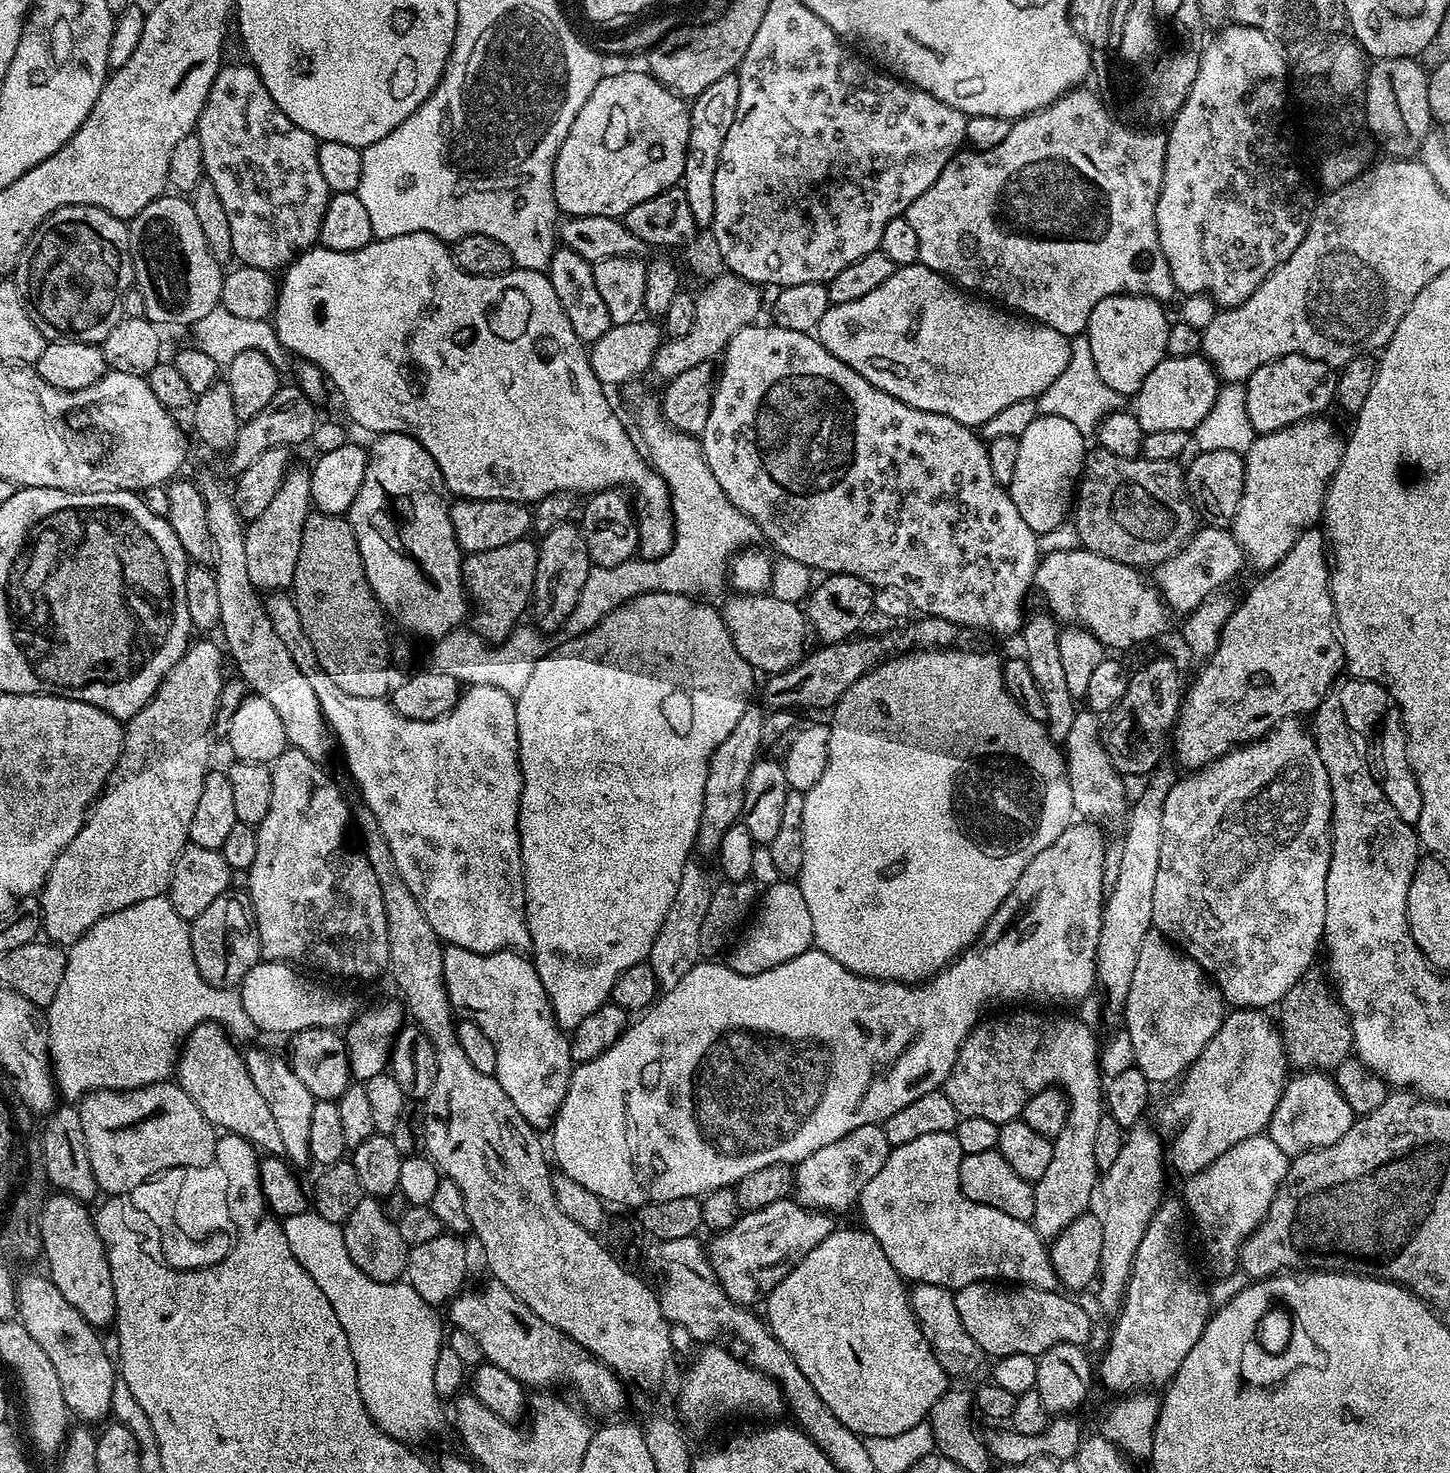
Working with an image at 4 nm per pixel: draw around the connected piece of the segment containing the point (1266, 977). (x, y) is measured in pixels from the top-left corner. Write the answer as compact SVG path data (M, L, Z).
M1289 718L1278 722L1264 736L1235 746L1224 755L1212 760L1204 768L1189 771L1180 776L1169 791L1162 807L1161 858L1154 883L1152 928L1168 937L1185 956L1189 956L1203 972L1208 973L1223 992L1225 1001L1233 1009L1259 1008L1268 1010L1279 1005L1290 986L1298 982L1313 967L1316 948L1321 947L1326 922L1326 874L1330 870L1332 853L1332 791L1330 778L1326 778L1326 766L1318 758L1311 731L1300 725L1301 721Z

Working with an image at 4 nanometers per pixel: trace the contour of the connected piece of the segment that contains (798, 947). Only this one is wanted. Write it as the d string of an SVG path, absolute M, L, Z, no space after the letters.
M780 878L763 889L751 920L747 925L748 933L735 941L736 949L734 944L726 956L728 967L738 974L762 974L774 966L782 966L782 962L790 962L790 958L798 958L798 954L813 947L814 922L810 922L810 909L806 907L806 898L802 898L799 883L791 879Z

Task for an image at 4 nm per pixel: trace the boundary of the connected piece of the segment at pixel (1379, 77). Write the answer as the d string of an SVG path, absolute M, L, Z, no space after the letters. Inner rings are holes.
M1386 57L1377 59L1367 69L1364 82L1364 115L1369 132L1375 143L1385 148L1387 155L1392 158L1412 158L1420 151L1420 144L1433 131L1434 121L1430 110L1428 97L1428 72L1419 64L1420 60L1413 57Z

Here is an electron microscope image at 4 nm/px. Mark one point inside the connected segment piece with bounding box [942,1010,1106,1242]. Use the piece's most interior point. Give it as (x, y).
(1005, 1061)

